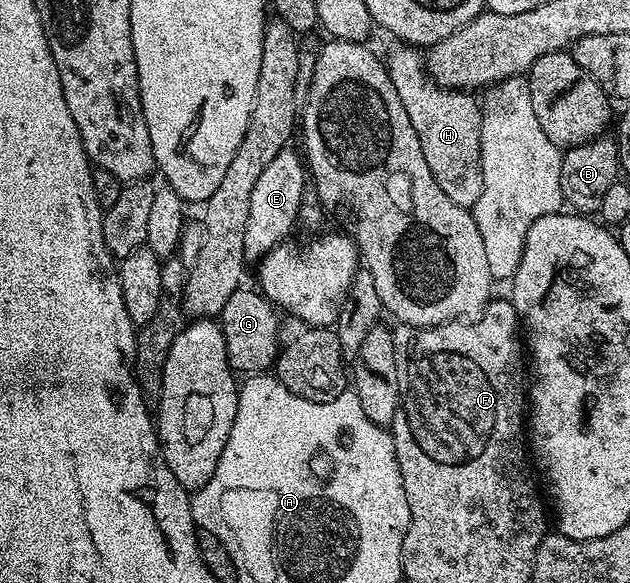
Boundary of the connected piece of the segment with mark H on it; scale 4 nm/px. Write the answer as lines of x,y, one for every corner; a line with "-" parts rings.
394,46
384,56
386,72
392,78
392,86
396,86
396,94
400,94
400,102
404,102
404,110
408,110
408,122
412,122
412,130
420,138
420,150
424,150
424,162
428,162
428,170
432,170
432,178
460,206
473,209
480,198
480,190
484,190
484,174
482,173
482,147
480,146
480,126
482,125
482,105
473,100
471,93
457,88
444,88
429,76
423,53
414,46

